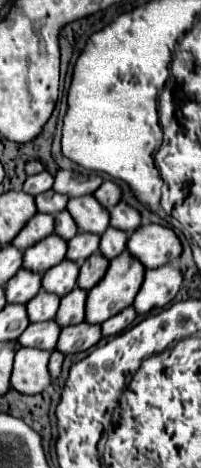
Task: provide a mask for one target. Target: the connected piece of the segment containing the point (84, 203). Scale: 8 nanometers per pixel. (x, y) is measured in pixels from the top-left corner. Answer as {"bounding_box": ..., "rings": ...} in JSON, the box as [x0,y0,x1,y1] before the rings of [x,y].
{"bounding_box":[66,197,110,235],"rings":[[[74,197],[66,209],[84,233],[102,235],[110,225],[110,213],[94,197]]]}

